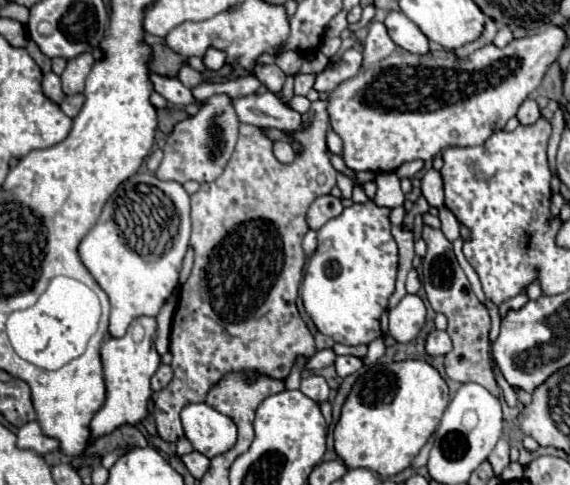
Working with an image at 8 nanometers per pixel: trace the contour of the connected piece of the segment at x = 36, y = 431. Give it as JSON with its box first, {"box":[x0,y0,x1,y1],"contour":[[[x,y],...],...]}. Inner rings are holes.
{"box":[17,420,59,454],"contour":[[[33,420],[33,422],[27,422],[27,424],[23,424],[19,428],[19,432],[17,432],[17,446],[35,450],[37,454],[47,454],[47,452],[59,450],[59,440],[45,436],[41,426],[39,426],[39,422]]]}

